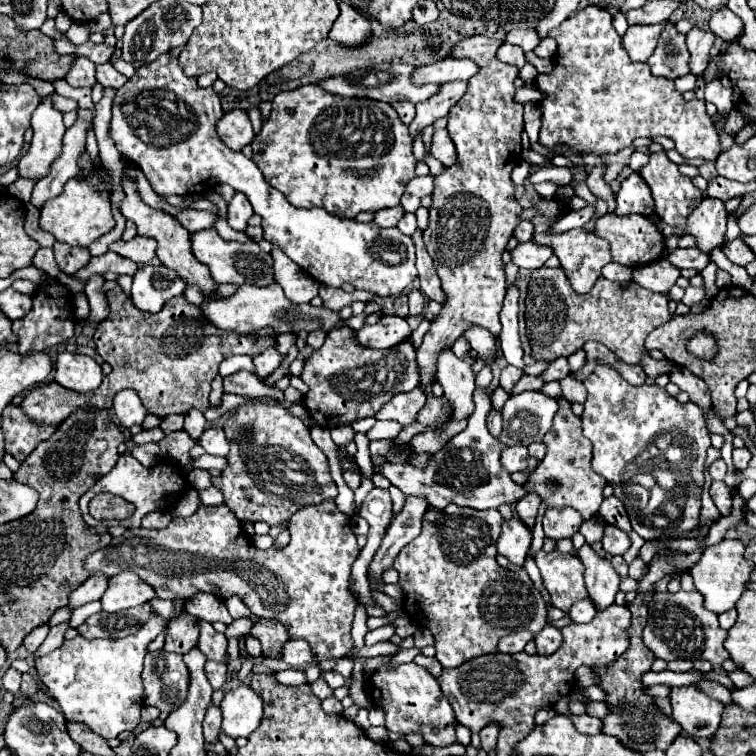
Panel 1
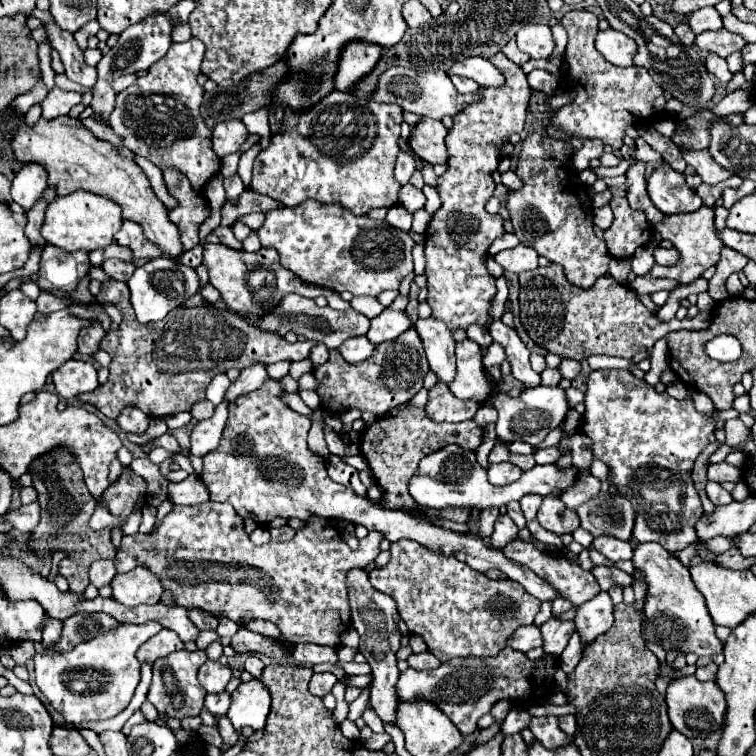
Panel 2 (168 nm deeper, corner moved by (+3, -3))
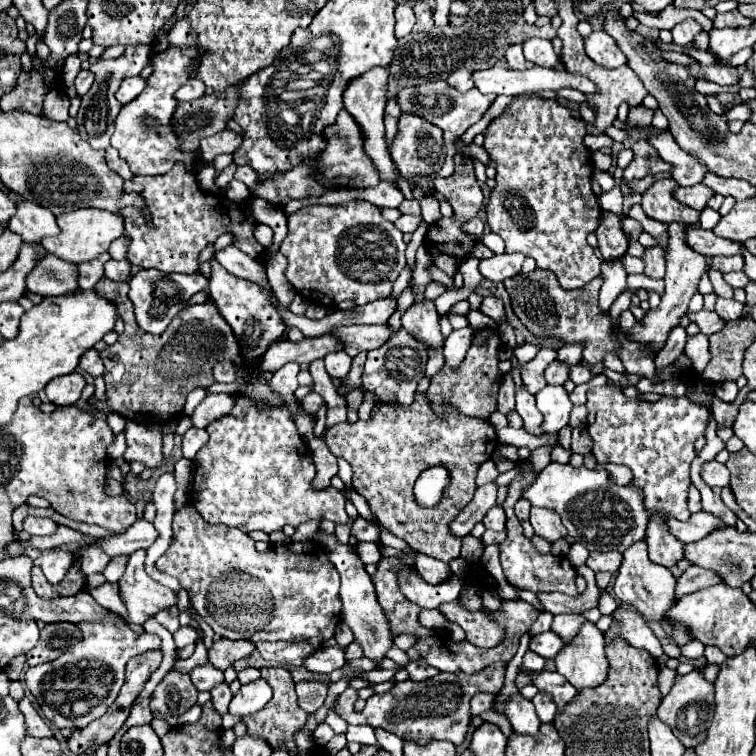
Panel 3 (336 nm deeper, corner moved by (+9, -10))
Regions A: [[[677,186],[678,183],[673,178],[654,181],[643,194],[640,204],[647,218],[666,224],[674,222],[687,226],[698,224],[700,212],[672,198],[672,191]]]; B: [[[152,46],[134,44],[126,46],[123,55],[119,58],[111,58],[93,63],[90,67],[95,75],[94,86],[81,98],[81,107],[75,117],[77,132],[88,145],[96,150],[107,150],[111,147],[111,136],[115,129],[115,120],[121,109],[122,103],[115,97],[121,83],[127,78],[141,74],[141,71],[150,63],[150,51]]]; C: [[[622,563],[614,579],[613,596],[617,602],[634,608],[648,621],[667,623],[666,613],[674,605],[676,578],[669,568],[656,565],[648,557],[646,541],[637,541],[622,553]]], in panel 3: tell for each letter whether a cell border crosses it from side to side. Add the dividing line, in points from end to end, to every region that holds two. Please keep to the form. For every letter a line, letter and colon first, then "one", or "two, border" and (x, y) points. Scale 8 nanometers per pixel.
A: one
B: one
C: one

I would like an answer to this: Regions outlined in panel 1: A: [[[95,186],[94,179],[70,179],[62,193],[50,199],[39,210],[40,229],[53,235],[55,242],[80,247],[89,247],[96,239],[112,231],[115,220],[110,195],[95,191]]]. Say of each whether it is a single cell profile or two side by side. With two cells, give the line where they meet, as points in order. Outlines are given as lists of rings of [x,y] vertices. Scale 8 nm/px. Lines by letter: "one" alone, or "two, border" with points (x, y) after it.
A: one

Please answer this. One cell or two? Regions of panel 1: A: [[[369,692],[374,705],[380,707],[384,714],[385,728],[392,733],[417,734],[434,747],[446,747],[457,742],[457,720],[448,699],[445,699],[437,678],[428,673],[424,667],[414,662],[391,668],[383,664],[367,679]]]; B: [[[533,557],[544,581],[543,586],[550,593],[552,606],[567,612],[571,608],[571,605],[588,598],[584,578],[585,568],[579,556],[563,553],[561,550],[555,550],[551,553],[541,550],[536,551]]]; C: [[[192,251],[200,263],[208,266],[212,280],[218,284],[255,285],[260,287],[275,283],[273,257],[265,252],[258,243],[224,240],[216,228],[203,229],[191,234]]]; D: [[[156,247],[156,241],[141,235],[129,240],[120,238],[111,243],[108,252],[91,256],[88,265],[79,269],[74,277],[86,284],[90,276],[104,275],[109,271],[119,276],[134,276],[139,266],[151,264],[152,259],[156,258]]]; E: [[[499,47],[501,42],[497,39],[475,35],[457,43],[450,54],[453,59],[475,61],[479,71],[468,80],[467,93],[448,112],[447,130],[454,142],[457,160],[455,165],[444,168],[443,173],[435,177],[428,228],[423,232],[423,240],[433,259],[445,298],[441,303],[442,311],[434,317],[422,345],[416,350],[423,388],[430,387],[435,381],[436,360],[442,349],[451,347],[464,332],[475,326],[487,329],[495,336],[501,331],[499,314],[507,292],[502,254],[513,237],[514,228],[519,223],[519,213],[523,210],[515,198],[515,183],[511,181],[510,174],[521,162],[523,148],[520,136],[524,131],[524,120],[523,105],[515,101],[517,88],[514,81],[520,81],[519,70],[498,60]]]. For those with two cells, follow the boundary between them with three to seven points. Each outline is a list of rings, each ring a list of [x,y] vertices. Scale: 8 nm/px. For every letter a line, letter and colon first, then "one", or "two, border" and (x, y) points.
A: one
B: one
C: one
D: two, border (108, 250), (117, 252), (139, 265)
E: one

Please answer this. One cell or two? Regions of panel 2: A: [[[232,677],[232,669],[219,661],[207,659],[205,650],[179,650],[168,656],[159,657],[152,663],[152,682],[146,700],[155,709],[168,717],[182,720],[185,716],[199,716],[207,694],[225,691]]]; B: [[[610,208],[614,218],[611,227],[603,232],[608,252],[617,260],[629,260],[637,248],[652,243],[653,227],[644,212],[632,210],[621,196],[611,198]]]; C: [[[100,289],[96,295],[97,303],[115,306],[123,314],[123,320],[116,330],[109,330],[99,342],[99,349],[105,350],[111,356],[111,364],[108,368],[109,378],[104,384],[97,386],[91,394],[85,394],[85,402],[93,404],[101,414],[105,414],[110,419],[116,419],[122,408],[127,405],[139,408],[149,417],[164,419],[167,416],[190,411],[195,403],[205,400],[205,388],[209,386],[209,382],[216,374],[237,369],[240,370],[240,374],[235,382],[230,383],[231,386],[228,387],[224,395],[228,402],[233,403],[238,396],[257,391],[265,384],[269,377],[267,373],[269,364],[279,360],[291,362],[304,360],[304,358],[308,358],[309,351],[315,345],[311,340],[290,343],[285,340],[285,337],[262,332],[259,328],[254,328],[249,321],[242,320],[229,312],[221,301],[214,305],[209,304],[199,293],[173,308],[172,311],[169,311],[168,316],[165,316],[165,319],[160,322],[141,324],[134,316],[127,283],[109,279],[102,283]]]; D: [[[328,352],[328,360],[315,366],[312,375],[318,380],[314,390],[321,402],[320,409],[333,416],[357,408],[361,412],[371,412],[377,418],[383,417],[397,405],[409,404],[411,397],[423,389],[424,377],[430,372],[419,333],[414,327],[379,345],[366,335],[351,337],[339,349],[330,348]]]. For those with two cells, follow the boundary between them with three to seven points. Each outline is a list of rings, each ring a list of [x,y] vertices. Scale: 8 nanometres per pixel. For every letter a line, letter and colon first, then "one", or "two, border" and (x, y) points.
A: two, border (207, 659), (198, 668), (197, 672), (198, 682), (207, 693)
B: one
C: two, border (267, 365), (261, 362), (250, 363), (240, 371)
D: two, border (376, 345), (370, 355), (355, 362), (345, 359), (340, 354), (339, 349)

